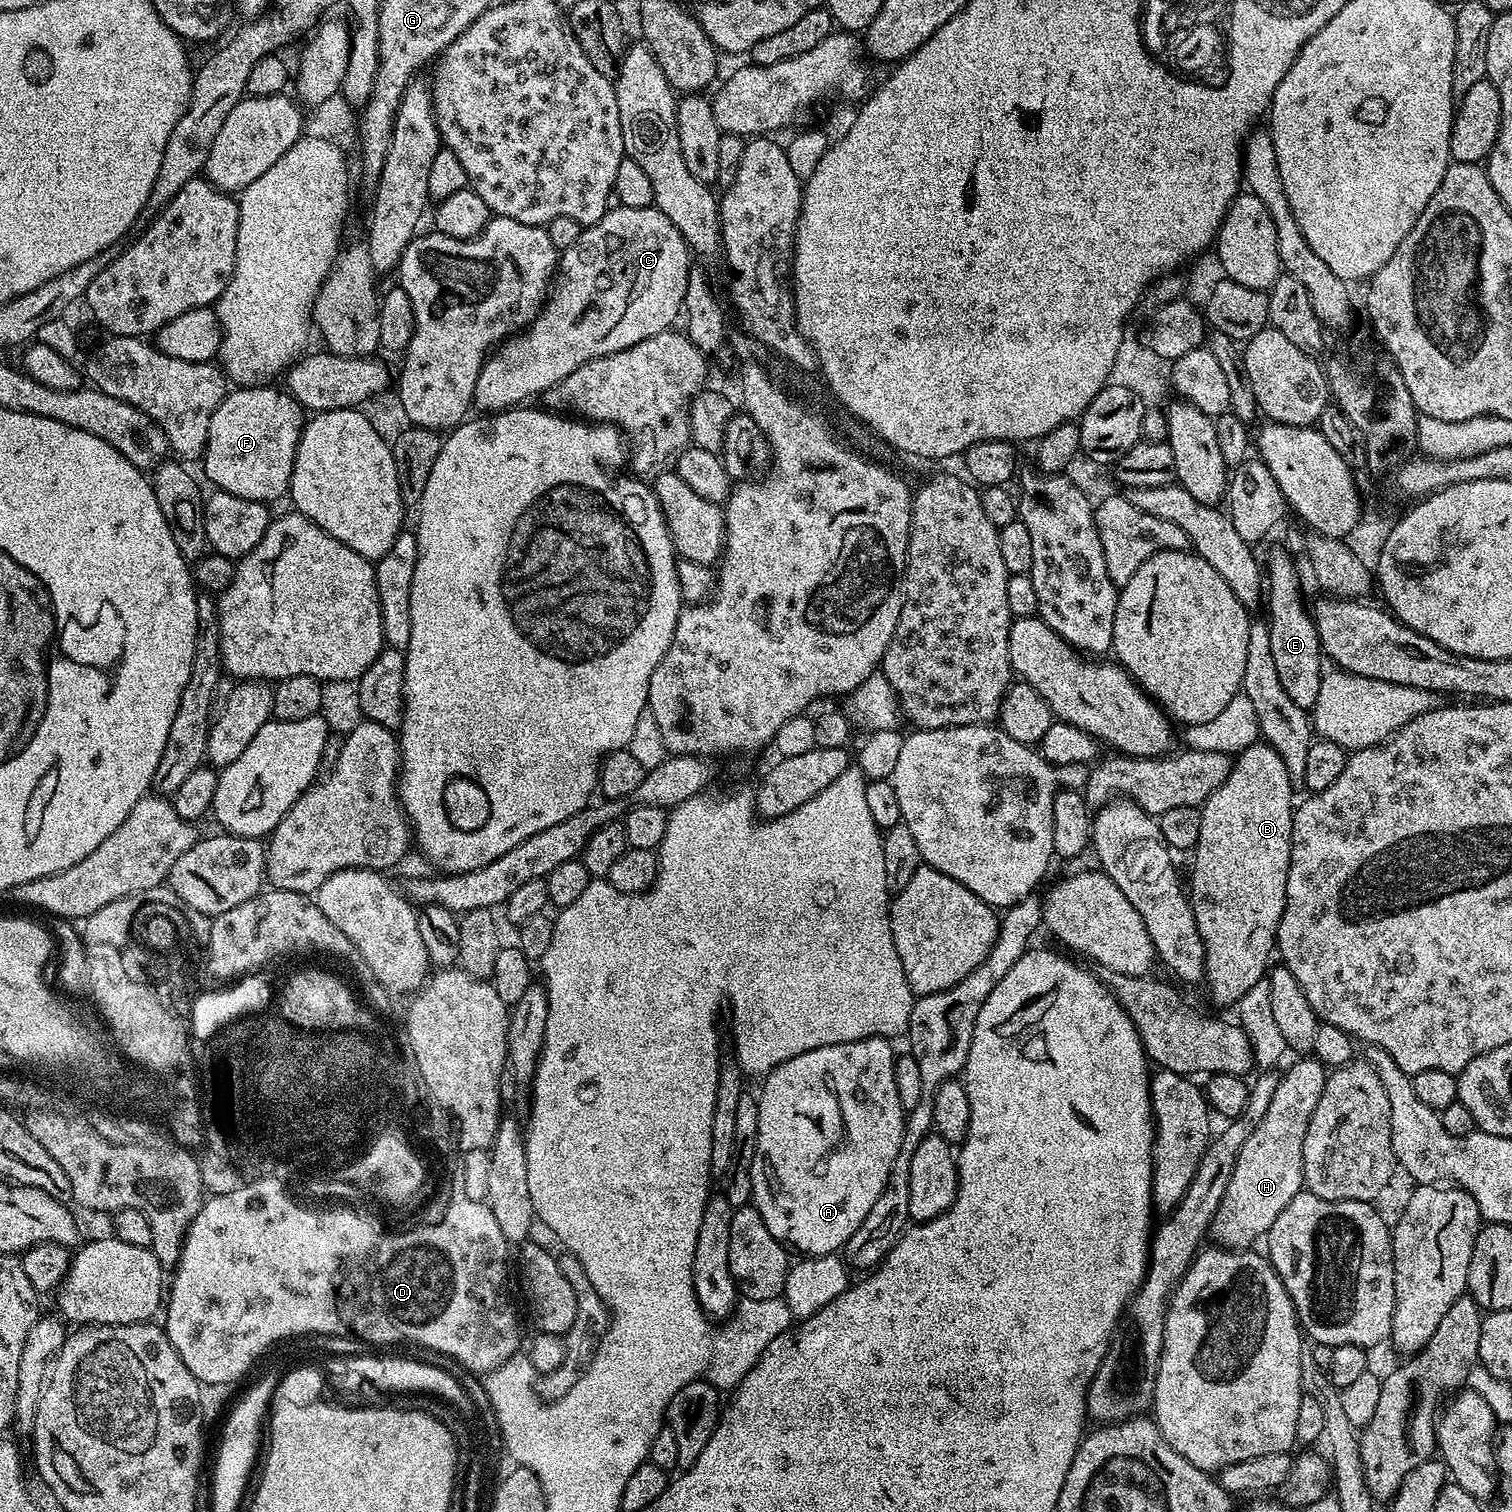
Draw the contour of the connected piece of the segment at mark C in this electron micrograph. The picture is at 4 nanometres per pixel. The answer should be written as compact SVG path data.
M655 206L650 208L613 208L604 215L596 224L589 224L583 229L578 238L578 242L574 242L574 246L563 249L562 255L558 260L558 271L554 276L554 283L551 285L550 291L544 301L543 308L540 313L532 319L531 324L527 325L526 330L521 330L511 338L505 339L485 359L482 370L478 374L478 382L476 383L475 407L483 410L488 414L495 414L501 410L507 410L513 406L523 405L531 396L539 397L550 386L554 386L558 382L562 382L562 378L566 378L570 374L574 374L574 370L578 370L578 366L582 366L586 362L590 362L594 358L602 358L614 354L618 350L626 350L630 346L634 346L638 342L642 342L646 338L654 338L654 334L659 332L667 332L673 327L672 324L682 316L684 299L686 298L686 282L688 281L688 270L690 267L690 249L684 235L674 226L674 222L670 222L670 218L666 218L666 214L662 214Z

